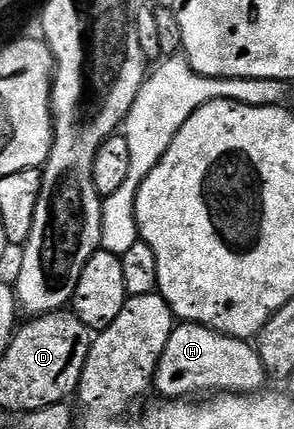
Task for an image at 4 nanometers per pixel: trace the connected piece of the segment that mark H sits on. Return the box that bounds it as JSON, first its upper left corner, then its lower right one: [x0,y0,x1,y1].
[154,322,269,400]

